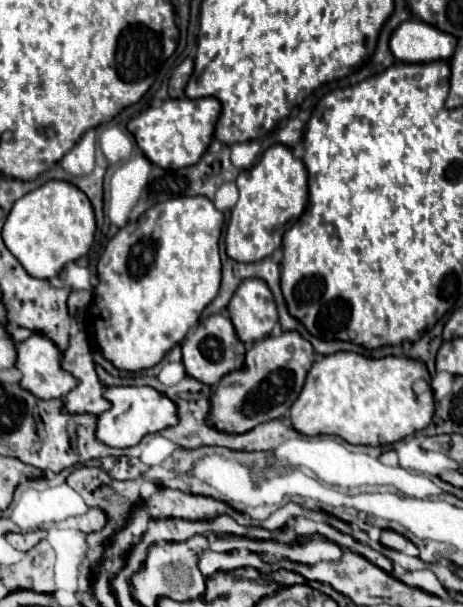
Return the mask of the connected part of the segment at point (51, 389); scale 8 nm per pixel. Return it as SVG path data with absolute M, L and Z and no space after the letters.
M34 334L28 340L18 344L18 364L16 364L16 368L22 372L20 386L24 390L32 392L34 396L42 398L42 400L62 398L72 388L76 388L76 384L78 384L78 380L62 368L62 350L56 348L56 344L52 344L52 340L48 340L48 336L42 336L42 334Z

